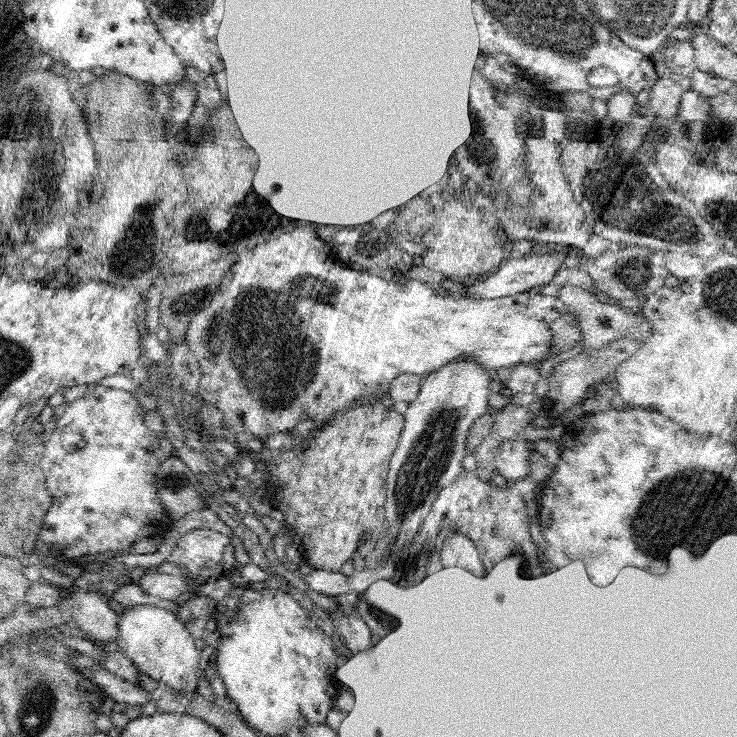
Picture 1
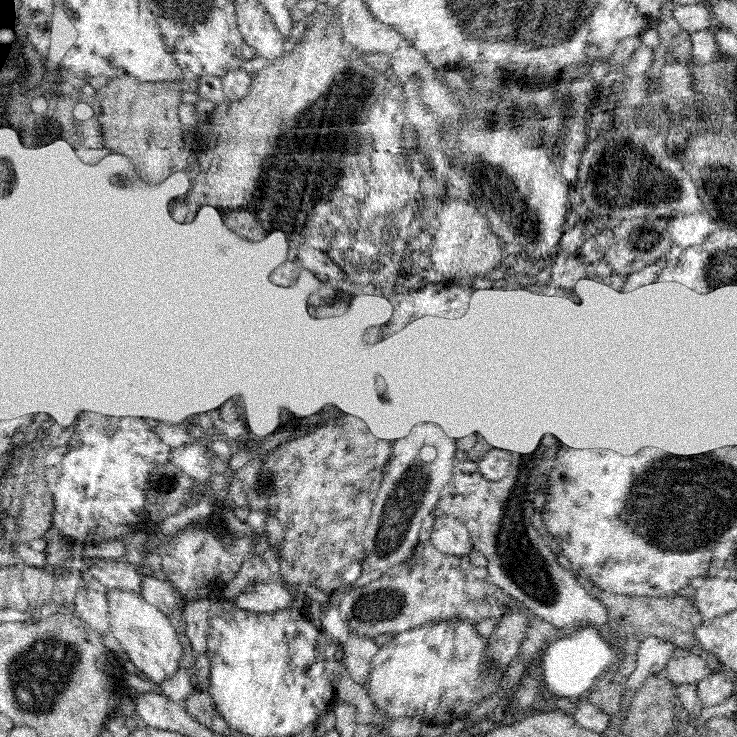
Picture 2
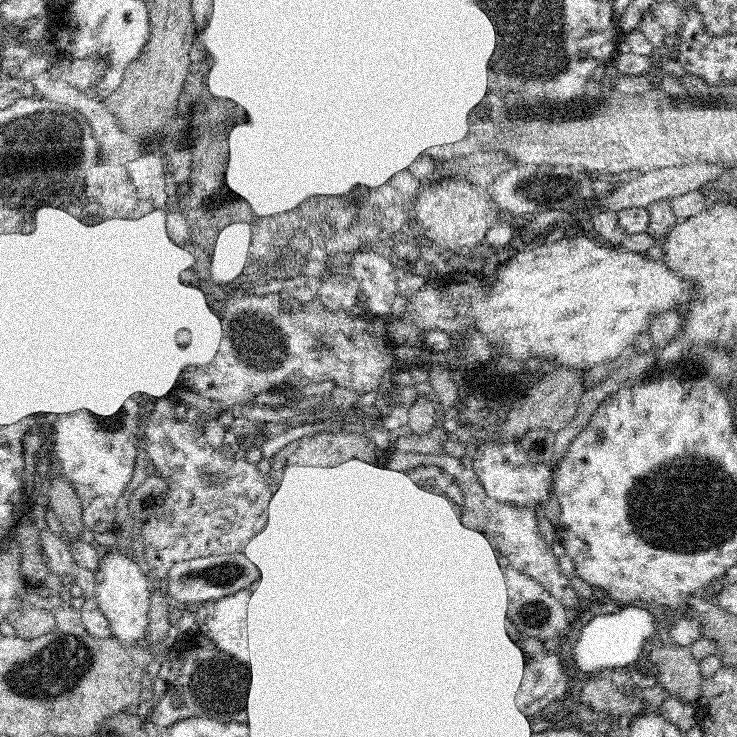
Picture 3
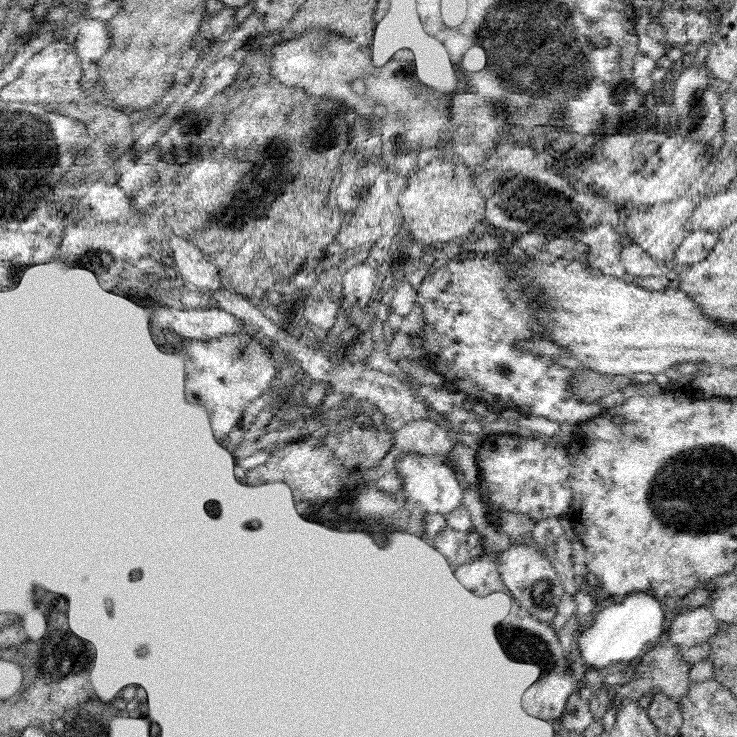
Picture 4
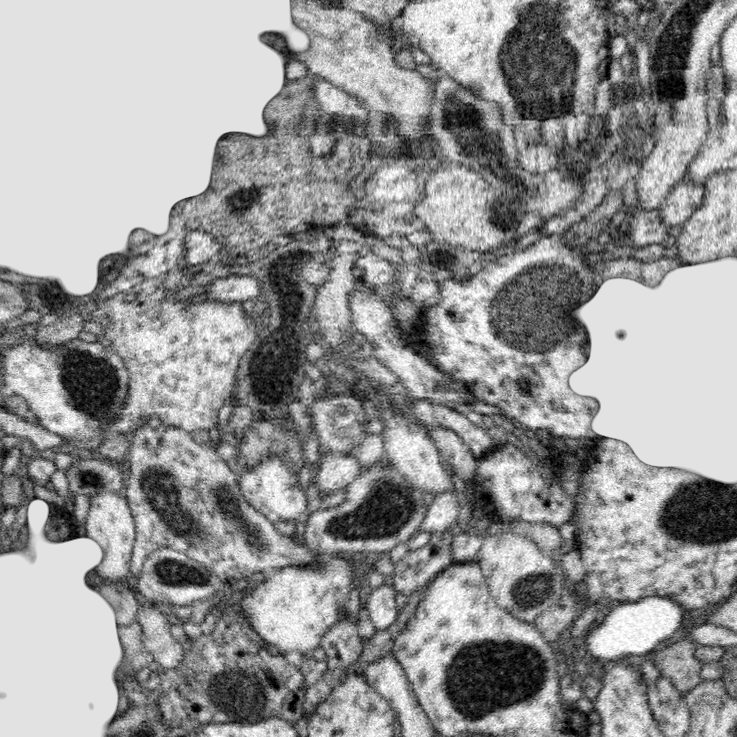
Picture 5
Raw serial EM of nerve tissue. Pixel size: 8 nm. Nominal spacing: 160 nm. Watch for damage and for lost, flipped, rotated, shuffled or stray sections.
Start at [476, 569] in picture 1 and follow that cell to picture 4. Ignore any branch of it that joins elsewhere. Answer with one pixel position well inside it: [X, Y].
[434, 488]

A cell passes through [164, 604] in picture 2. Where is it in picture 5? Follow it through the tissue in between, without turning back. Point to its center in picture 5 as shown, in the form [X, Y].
[157, 634]

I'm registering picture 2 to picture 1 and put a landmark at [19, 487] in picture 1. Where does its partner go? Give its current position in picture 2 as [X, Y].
[25, 482]

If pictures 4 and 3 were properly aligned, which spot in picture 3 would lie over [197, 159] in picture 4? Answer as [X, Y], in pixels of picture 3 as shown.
[198, 141]

